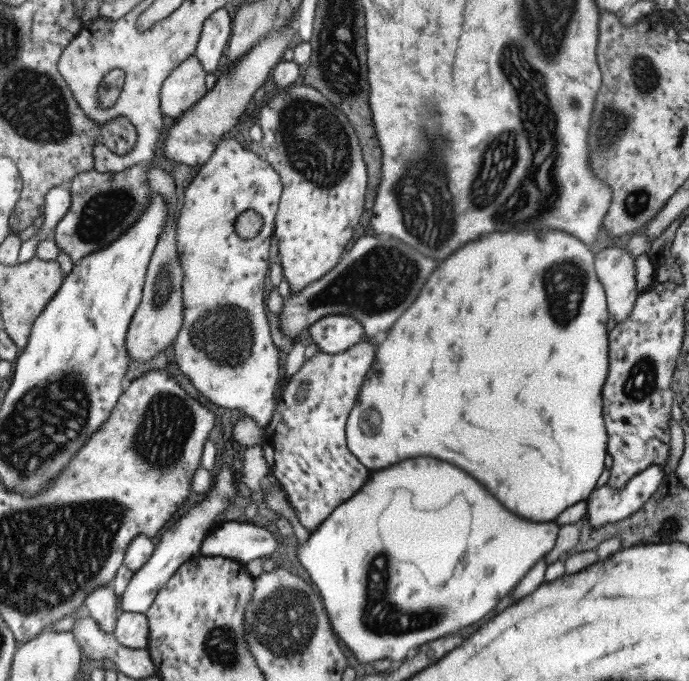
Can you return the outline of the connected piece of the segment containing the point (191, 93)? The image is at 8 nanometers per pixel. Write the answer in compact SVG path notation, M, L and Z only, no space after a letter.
M193 55L176 66L160 90L160 108L167 120L178 120L207 93L207 72Z

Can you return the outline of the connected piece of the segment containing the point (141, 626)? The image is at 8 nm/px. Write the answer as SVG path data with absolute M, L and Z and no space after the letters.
M124 611L117 618L114 632L116 641L131 649L147 649L150 631L146 613Z

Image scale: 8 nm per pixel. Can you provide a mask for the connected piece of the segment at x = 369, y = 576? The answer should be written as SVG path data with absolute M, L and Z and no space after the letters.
M418 456L418 458L408 458L400 464L394 464L386 470L371 471L364 487L360 488L352 498L337 506L320 524L320 527L311 532L306 543L296 545L296 555L320 591L319 595L322 597L333 631L350 648L357 660L360 663L372 664L374 660L387 658L397 664L406 658L410 650L418 646L444 638L449 633L457 632L458 634L462 628L478 624L486 614L490 614L494 608L497 608L497 604L504 596L508 596L508 592L516 588L516 585L528 574L528 570L554 548L558 532L559 524L556 522L529 521L512 513L482 484L478 484L470 474L456 468L454 464L448 464L444 460L436 460L430 456Z

